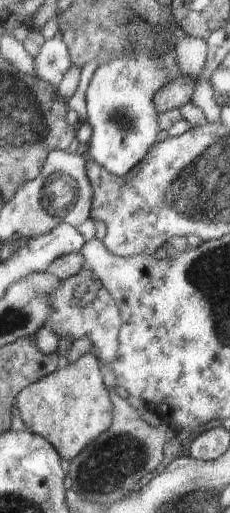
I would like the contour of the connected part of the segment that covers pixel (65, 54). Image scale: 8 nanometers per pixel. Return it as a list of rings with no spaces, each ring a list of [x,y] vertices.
[[[56,37],[45,41],[39,54],[34,58],[36,76],[54,84],[55,87],[72,64],[72,53],[69,51],[68,42],[66,39]]]

